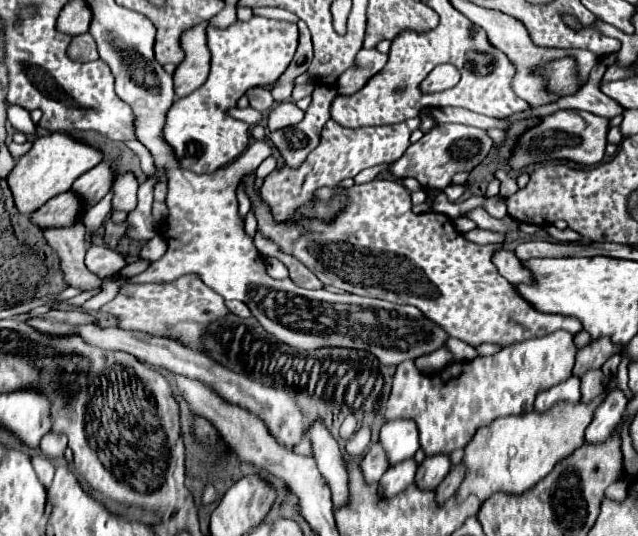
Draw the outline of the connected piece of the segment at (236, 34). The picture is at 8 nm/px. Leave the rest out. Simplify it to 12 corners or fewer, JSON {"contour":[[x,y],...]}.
{"contour":[[253,16],[209,28],[207,82],[171,106],[179,166],[215,172],[247,148],[233,108],[275,82],[297,24]]}

